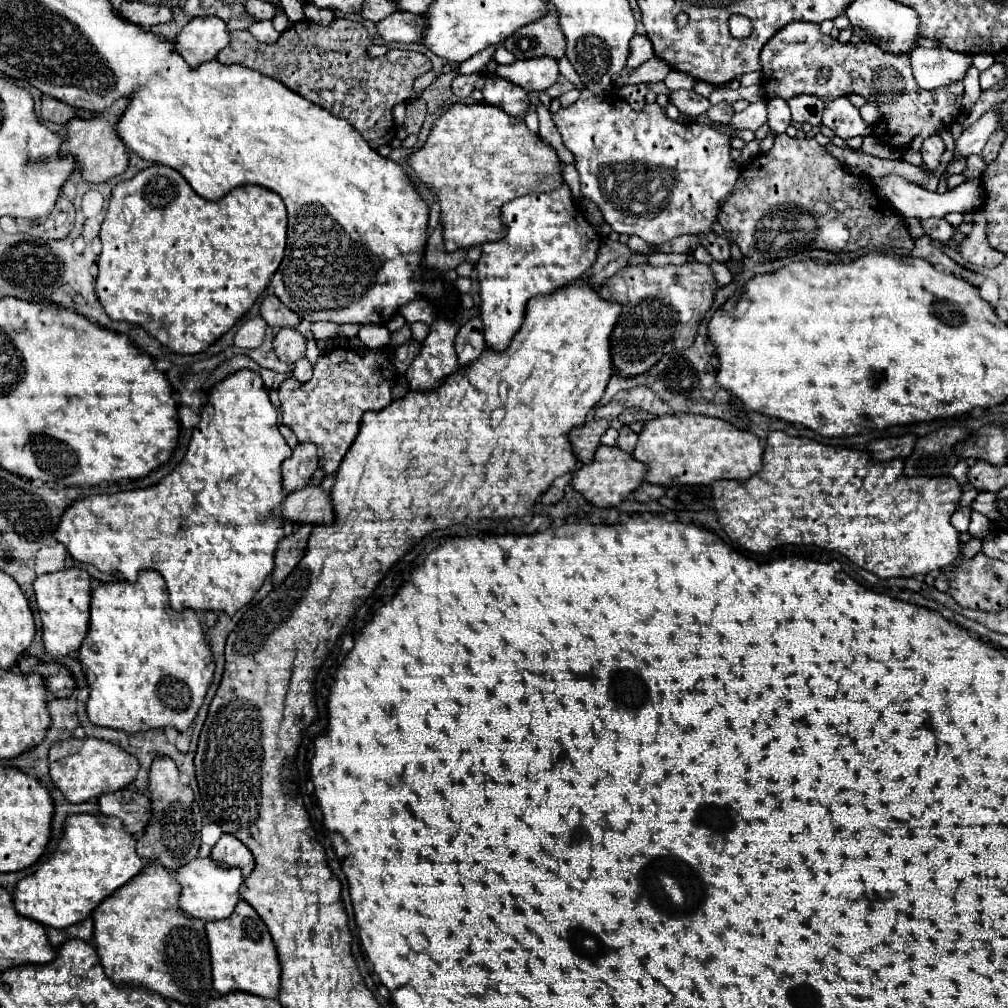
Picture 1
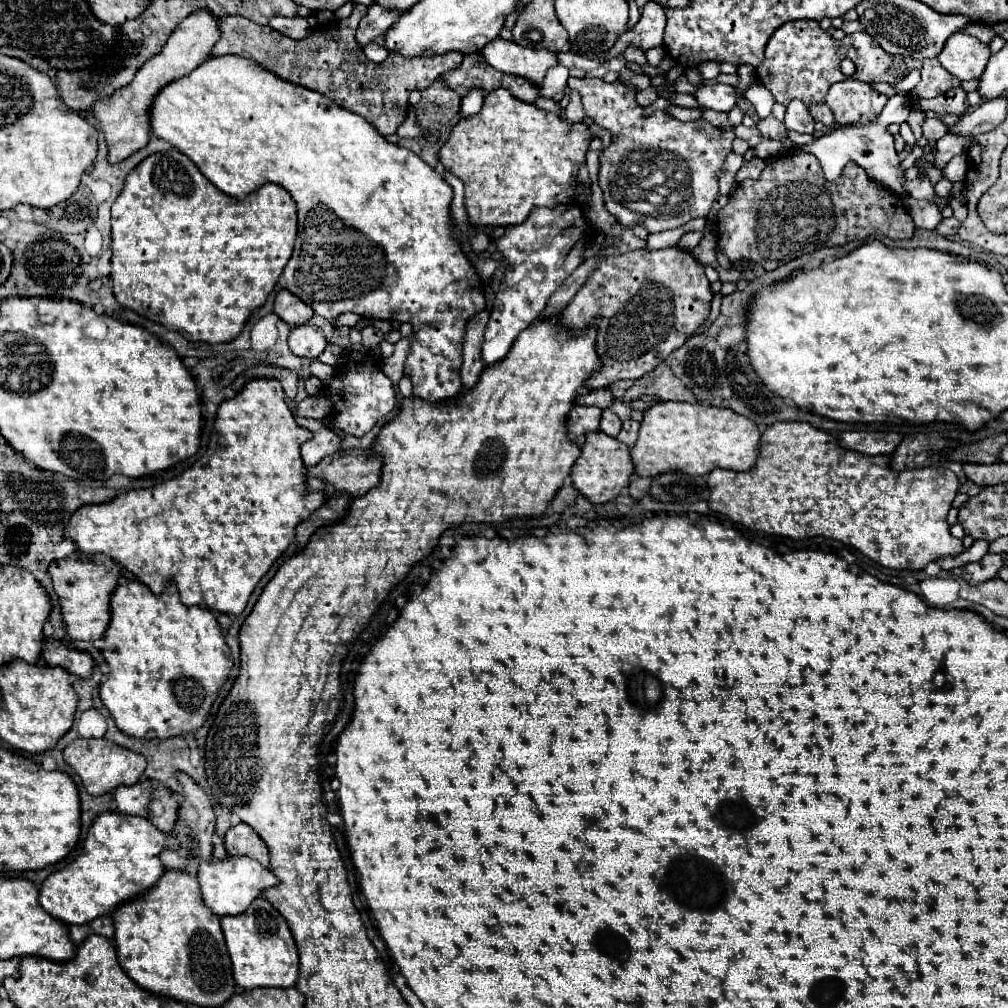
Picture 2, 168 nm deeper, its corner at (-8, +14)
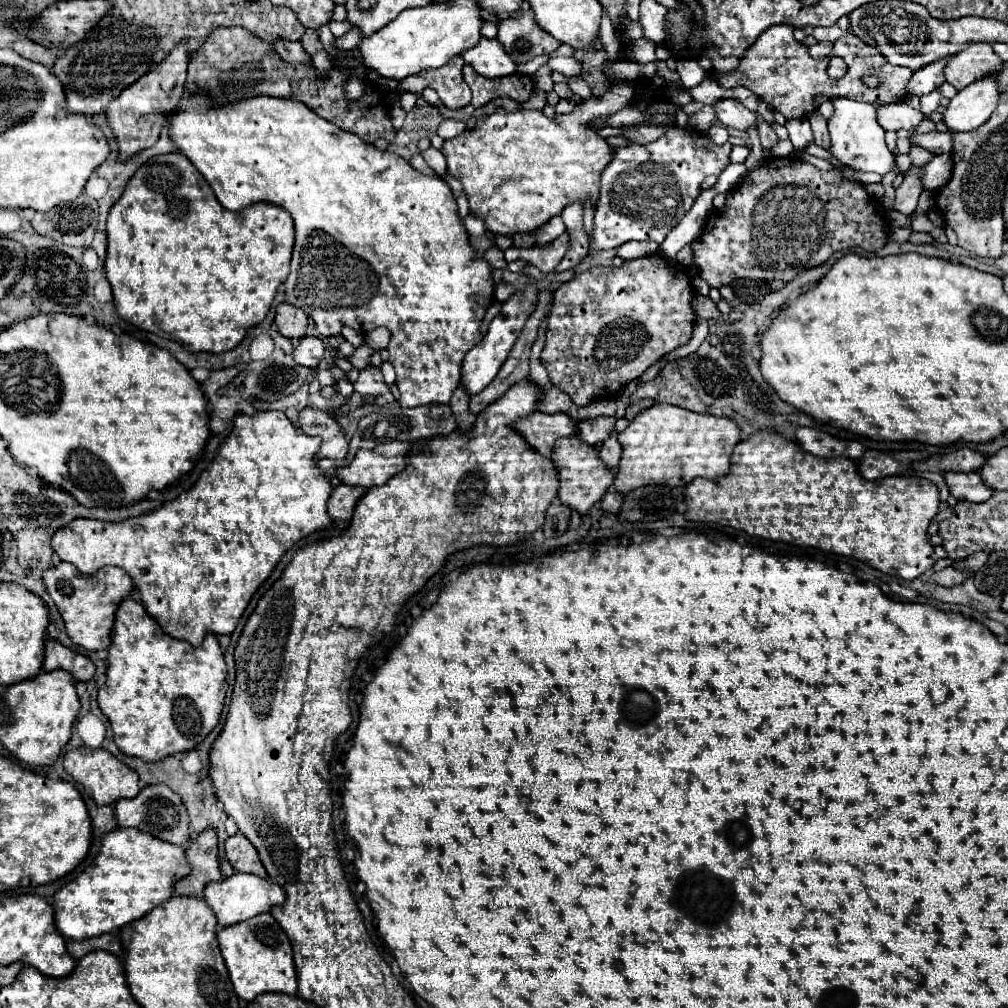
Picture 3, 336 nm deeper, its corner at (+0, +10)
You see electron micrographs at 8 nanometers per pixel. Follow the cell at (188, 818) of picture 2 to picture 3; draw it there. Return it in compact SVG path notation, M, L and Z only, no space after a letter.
M205 830L195 840L191 840L191 848L187 850L187 858L193 866L187 878L181 878L175 884L175 894L179 896L197 896L203 898L203 890L211 882L221 882L221 866L217 860L217 834L215 830Z

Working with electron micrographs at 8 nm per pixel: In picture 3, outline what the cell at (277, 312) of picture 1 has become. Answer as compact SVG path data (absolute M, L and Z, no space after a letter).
M279 304L275 324L285 338L303 338L307 334L307 314L291 304Z

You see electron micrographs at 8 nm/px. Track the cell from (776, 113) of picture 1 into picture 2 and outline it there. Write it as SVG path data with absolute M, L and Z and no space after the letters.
M791 100L787 104L787 112L785 112L785 120L783 122L785 122L785 126L789 130L807 132L807 134L813 132L813 124L815 124L815 120L811 118L807 106L803 102L799 102L799 100Z

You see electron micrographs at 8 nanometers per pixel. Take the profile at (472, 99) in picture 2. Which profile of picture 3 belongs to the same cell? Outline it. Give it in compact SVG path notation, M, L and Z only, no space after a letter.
M443 120L441 126L437 128L437 134L445 140L459 136L461 132L465 132L465 122L459 122L459 120Z

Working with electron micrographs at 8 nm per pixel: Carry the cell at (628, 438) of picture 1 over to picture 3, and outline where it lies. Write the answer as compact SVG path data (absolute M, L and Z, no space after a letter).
M611 436L611 438L605 440L603 450L601 450L599 456L601 456L601 460L605 462L607 468L617 468L619 458L621 458L621 446L619 446L619 442L617 442L615 436Z

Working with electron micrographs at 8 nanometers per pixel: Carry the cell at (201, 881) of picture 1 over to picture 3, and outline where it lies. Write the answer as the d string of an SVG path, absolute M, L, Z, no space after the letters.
M239 872L225 878L223 882L213 882L211 886L207 886L203 894L205 894L205 902L215 912L219 926L231 926L249 920L253 916L259 916L263 912L269 912L273 906L285 904L287 898L285 890L279 884L273 884L267 878L259 878L255 874L239 874Z

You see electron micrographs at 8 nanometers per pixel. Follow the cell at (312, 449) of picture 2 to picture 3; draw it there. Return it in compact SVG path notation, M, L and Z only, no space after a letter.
M305 408L299 414L299 428L309 436L323 438L317 458L337 458L343 460L349 450L349 440L345 438L337 420L325 410Z

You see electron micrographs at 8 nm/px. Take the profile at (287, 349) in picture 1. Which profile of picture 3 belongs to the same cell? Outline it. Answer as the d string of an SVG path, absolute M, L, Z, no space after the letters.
M305 336L295 346L295 362L307 368L317 368L319 362L323 360L323 354L325 354L325 344L319 338Z

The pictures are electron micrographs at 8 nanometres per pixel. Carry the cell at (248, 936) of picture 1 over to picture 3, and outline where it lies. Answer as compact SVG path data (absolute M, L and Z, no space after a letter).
M259 914L251 920L221 928L217 934L229 978L239 998L251 1002L263 992L297 994L297 974L293 964L291 942L271 914Z

